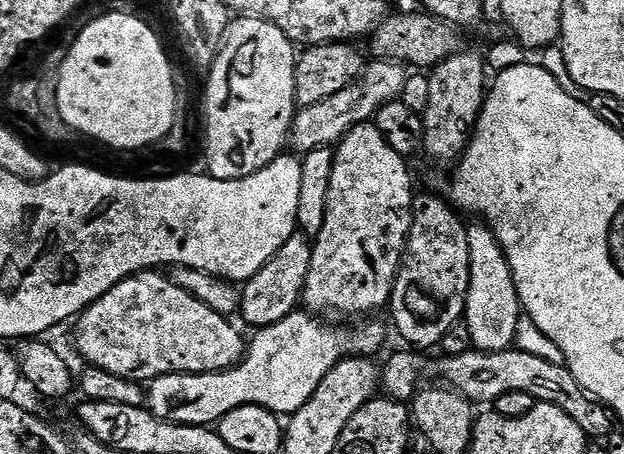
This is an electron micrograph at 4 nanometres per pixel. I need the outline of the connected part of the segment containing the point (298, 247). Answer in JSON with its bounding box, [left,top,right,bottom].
[238,233,311,329]

